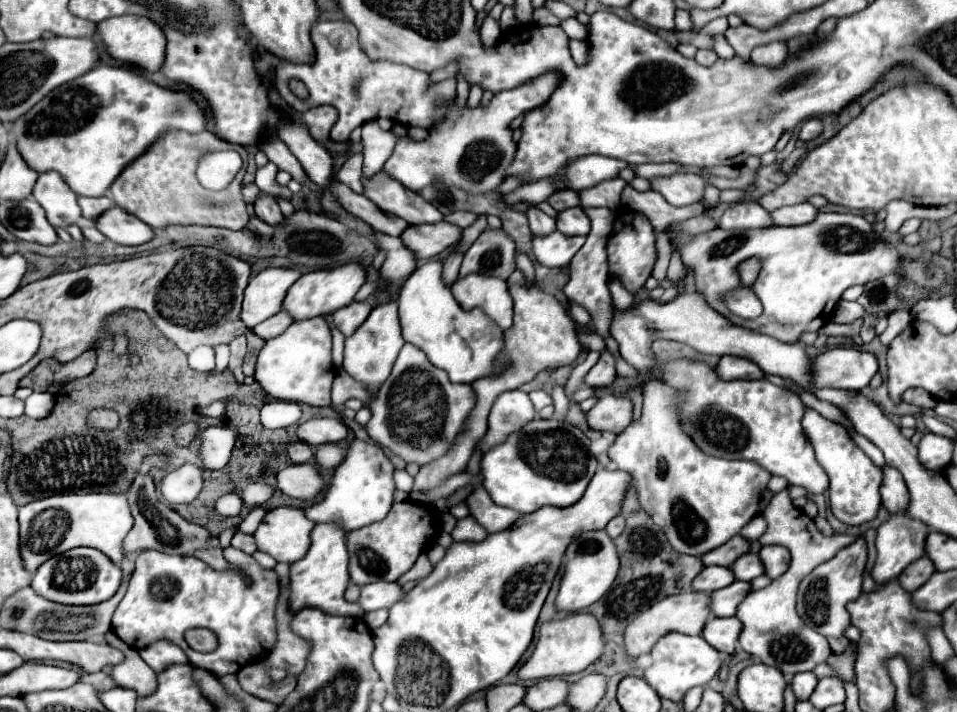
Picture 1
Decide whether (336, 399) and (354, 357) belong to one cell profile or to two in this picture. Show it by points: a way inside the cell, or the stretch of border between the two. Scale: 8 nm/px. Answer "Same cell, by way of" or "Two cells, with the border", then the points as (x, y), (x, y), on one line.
Two cells, with the border (342, 368), (357, 383), (360, 383), (362, 386), (366, 387), (366, 390), (368, 391), (368, 396), (370, 396), (371, 399)

